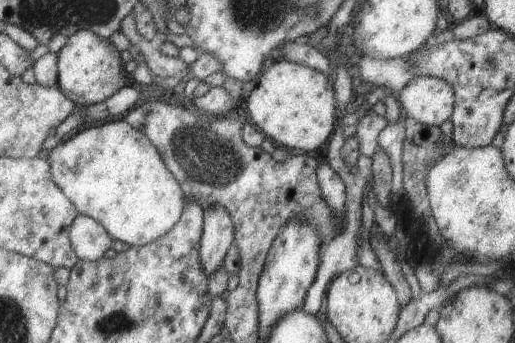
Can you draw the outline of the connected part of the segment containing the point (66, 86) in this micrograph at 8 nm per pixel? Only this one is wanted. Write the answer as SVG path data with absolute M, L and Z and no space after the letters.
M79 30L67 37L57 52L56 69L58 88L63 93L81 97L85 106L101 103L131 83L117 49L109 40L89 30Z

